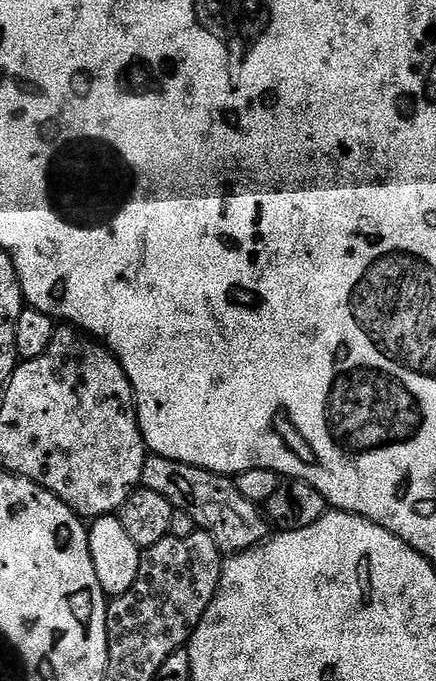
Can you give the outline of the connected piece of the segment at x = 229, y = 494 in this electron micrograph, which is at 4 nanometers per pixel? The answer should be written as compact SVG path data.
M152 454L144 461L140 482L154 494L162 494L176 511L190 514L199 531L211 534L221 553L245 552L269 539L270 521L261 505L242 498L235 479L227 475Z

